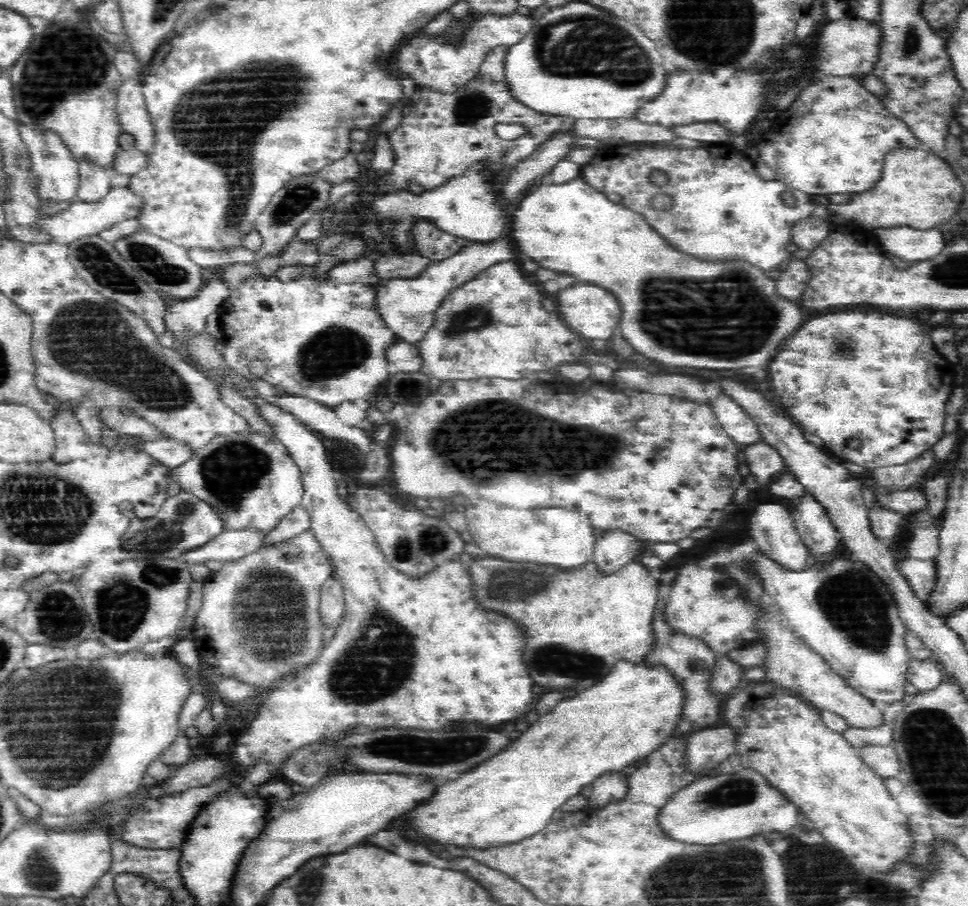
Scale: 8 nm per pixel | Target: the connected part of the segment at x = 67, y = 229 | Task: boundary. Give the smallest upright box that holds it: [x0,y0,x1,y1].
[43,186,146,245]

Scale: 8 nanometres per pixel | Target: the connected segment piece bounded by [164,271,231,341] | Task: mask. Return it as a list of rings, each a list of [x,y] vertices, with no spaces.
[[[211,272],[207,282],[208,284],[198,293],[196,299],[188,302],[177,299],[169,301],[170,308],[167,308],[164,316],[165,327],[168,333],[174,334],[180,341],[184,329],[205,330],[206,317],[217,312],[221,304],[230,296],[230,285],[220,272]]]

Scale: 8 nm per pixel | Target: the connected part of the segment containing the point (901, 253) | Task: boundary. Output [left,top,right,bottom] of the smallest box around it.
[876,226,944,261]

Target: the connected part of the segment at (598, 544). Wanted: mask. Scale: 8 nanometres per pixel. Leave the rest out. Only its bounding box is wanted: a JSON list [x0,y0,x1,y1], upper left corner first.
[593,529,644,573]

